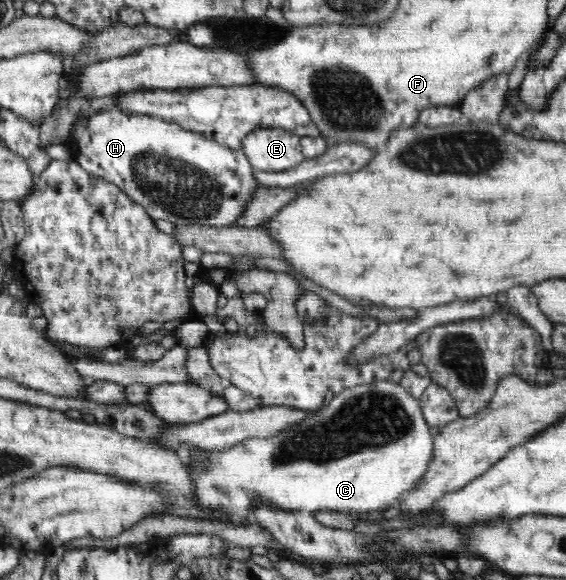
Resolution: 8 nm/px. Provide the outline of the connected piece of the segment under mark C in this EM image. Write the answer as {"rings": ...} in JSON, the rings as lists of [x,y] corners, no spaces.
{"rings":[[[387,379],[352,386],[331,396],[327,406],[301,418],[299,422],[285,426],[276,434],[244,438],[223,450],[211,449],[211,453],[205,457],[209,465],[199,465],[199,461],[193,461],[195,500],[203,512],[221,510],[227,516],[225,521],[203,520],[233,527],[249,523],[253,495],[261,495],[265,502],[271,501],[283,509],[310,516],[323,512],[373,515],[399,501],[425,477],[434,455],[432,431],[422,414],[419,400],[415,400],[399,384]]]}

